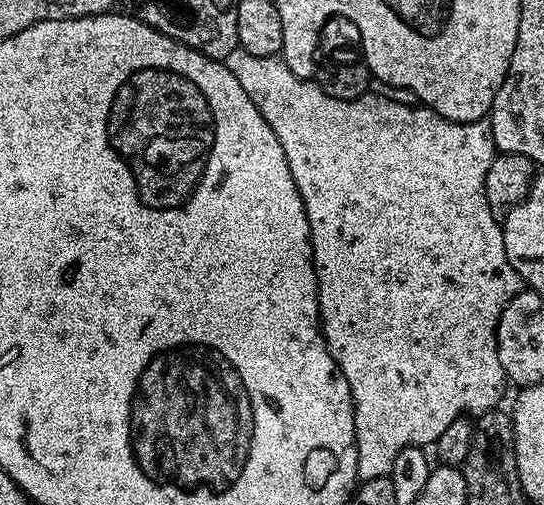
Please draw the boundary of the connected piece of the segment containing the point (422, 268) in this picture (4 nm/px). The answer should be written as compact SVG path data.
M236 48L225 59L225 65L233 72L233 76L237 76L241 88L249 92L249 100L257 104L257 112L261 112L261 116L265 116L265 124L273 128L273 136L281 140L281 152L285 152L285 160L289 160L289 172L293 172L293 184L297 184L297 192L301 192L301 200L307 209L319 285L319 317L323 338L349 384L355 409L353 424L357 444L358 481L386 478L390 475L393 460L397 460L397 452L401 452L401 448L430 447L439 439L441 432L445 432L445 428L453 424L453 420L466 414L484 414L502 403L499 401L503 398L503 386L505 387L507 377L501 368L501 359L497 356L495 329L499 327L501 312L507 307L509 300L513 300L524 289L525 283L513 264L509 264L503 243L503 227L500 219L493 216L489 200L485 200L485 172L489 172L489 164L497 153L490 121L451 122L422 104L406 106L395 98L386 98L385 95L374 92L346 102L326 94L319 87L318 81L298 78L293 72L289 72L279 56L249 56L249 52Z

